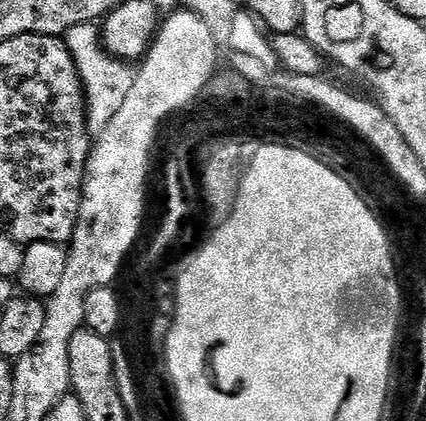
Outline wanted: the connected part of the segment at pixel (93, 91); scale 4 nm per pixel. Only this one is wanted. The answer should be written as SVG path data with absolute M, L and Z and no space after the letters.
M94 22L69 28L64 33L63 40L76 65L78 77L85 91L89 132L96 137L104 127L107 127L116 112L123 107L128 92L134 86L136 74L126 62L120 61L106 52L100 41L100 28Z

